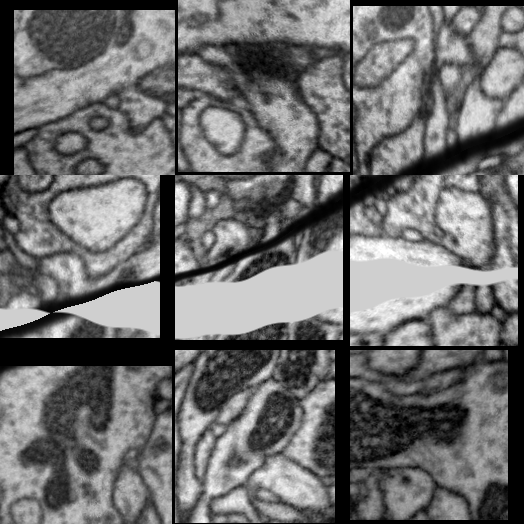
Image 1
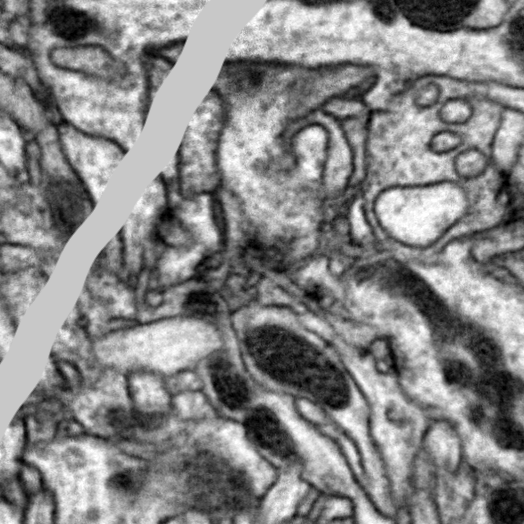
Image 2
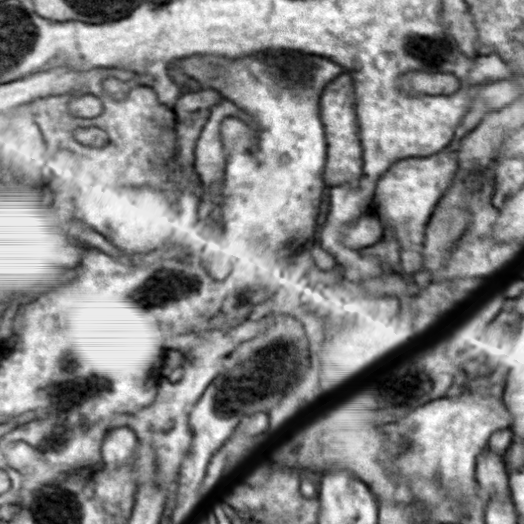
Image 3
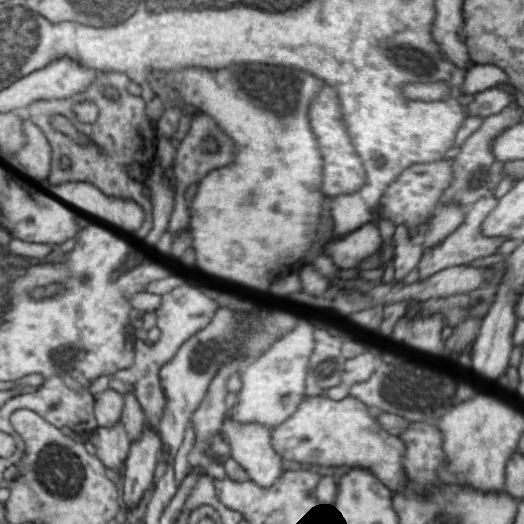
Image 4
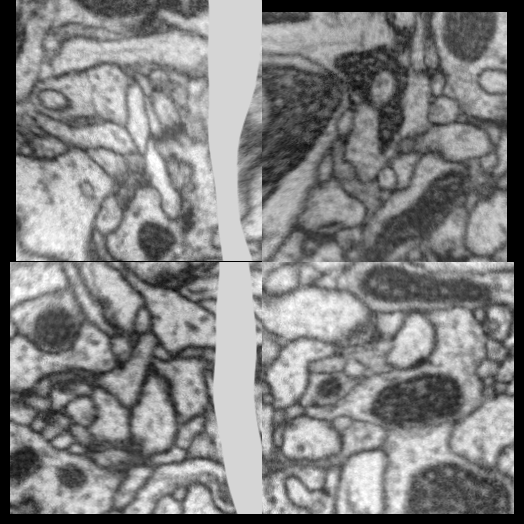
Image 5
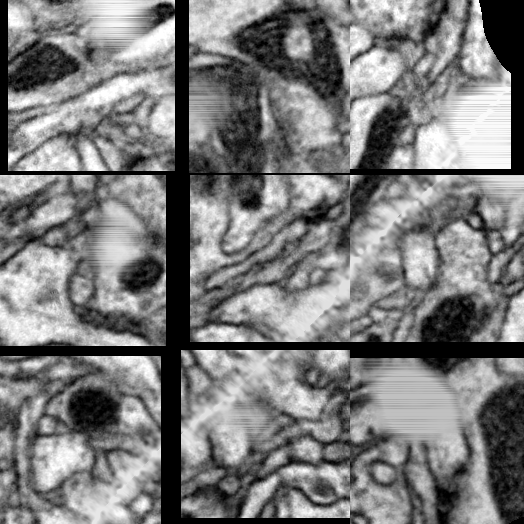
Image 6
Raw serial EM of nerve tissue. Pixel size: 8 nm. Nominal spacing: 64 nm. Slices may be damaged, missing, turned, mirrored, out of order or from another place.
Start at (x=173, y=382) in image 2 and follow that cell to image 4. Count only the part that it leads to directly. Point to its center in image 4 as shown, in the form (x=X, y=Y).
(x=351, y=349)

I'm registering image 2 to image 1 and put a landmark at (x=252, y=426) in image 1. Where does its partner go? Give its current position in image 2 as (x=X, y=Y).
(x=298, y=437)

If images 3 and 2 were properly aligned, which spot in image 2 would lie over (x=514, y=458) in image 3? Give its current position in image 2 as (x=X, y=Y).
(x=17, y=489)

